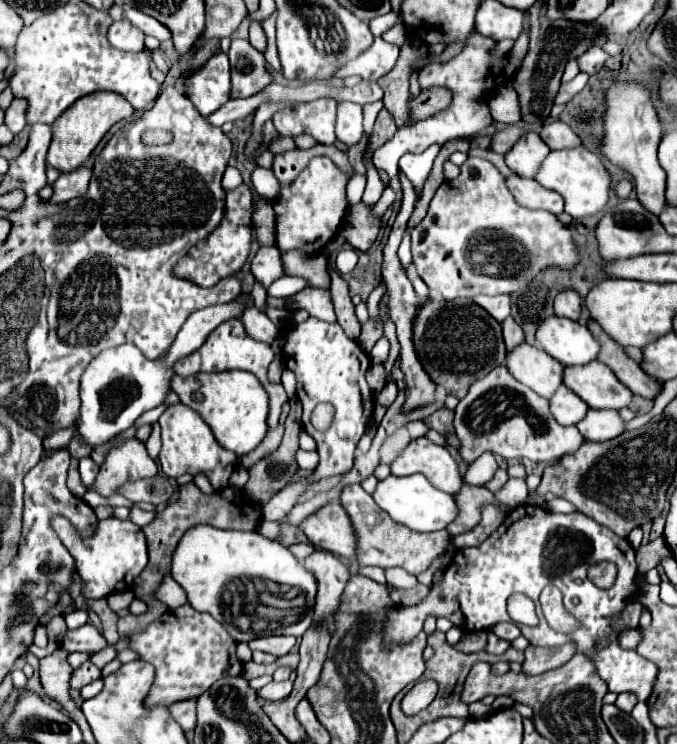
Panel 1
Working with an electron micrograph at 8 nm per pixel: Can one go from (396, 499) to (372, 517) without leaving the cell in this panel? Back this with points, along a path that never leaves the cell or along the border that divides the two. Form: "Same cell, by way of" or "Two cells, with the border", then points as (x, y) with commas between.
Two cells, with the border (371, 494), (376, 505), (384, 513), (387, 513), (396, 523), (405, 525), (408, 529), (419, 532), (432, 532), (446, 528)

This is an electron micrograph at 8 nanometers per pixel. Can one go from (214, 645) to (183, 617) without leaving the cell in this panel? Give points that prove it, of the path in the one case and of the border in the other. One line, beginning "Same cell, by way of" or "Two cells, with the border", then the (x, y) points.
Same cell, by way of (194, 635)

